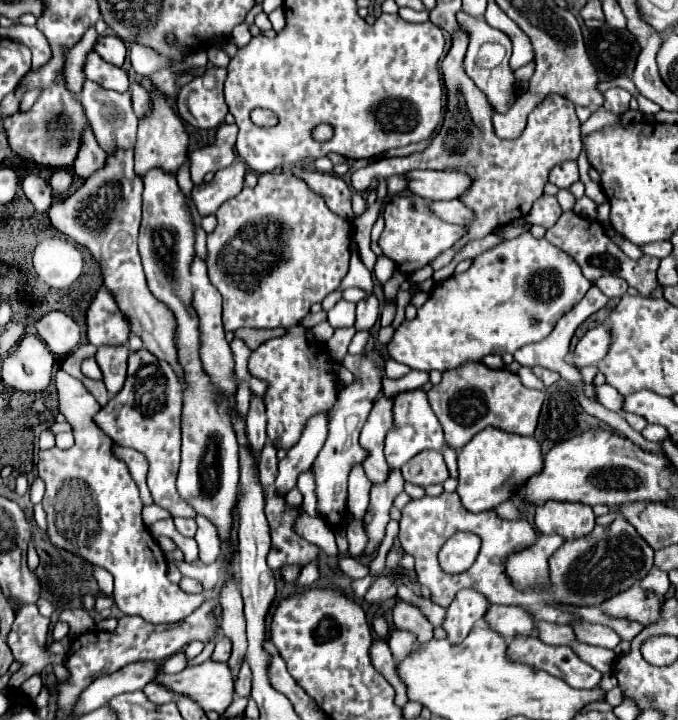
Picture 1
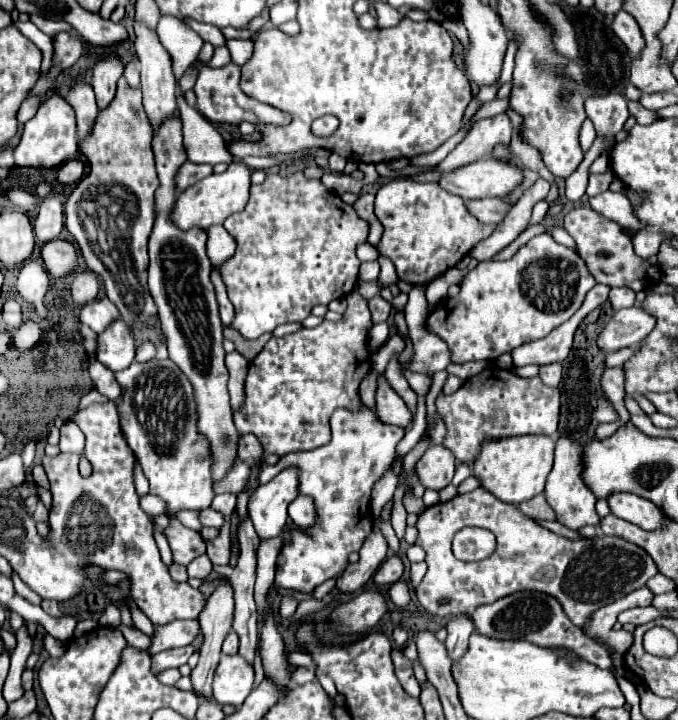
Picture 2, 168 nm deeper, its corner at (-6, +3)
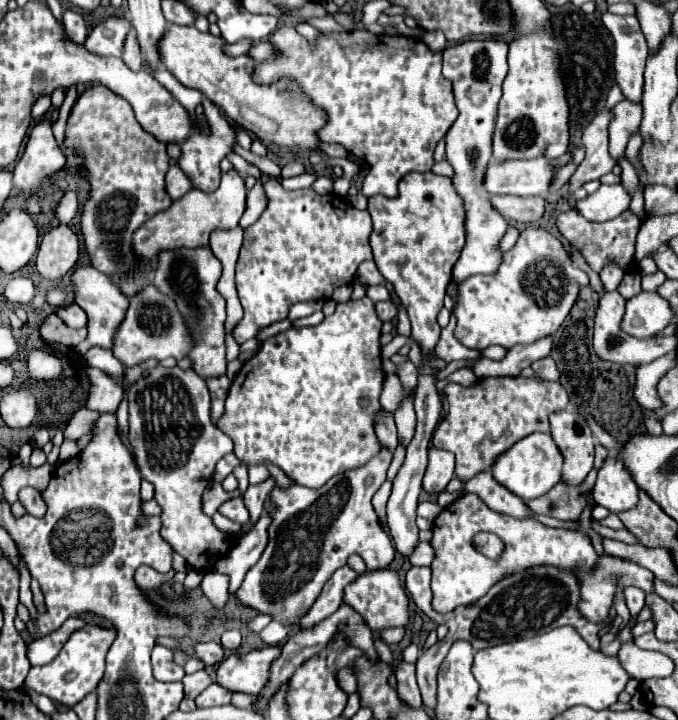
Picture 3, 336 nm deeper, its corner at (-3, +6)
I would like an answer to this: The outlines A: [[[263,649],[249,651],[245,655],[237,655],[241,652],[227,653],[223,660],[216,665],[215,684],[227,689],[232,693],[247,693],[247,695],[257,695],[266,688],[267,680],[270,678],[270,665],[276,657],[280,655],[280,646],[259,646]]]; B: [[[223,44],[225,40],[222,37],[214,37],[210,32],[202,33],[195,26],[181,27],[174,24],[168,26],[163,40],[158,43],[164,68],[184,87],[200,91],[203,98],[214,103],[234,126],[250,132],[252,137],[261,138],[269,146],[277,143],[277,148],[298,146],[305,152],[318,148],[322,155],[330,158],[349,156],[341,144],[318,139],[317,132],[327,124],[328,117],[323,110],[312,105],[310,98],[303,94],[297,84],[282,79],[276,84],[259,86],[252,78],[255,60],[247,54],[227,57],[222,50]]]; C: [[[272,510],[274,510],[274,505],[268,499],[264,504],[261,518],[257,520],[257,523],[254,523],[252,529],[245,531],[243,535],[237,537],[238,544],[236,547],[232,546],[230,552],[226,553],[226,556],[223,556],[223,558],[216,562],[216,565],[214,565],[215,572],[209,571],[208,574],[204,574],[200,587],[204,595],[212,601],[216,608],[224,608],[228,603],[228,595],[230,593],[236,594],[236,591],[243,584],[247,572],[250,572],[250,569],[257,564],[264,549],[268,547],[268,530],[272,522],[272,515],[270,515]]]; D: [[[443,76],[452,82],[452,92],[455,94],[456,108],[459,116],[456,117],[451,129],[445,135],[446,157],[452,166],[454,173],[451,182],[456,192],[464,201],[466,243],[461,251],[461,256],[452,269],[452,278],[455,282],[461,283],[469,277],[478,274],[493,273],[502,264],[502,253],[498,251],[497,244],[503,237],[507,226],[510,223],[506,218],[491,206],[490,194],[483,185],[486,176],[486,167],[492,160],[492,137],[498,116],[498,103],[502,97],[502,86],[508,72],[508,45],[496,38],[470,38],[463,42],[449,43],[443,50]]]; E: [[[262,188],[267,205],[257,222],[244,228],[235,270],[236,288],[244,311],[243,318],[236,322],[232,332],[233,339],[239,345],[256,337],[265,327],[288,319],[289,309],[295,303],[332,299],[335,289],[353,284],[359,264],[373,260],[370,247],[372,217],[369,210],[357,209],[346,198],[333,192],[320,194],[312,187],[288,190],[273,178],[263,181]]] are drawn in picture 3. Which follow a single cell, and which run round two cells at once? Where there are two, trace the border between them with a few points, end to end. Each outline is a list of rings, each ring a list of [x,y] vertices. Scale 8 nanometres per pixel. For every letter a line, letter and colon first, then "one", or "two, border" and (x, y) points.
A: one
B: one
C: two, border (215, 571), (224, 573), (228, 577), (228, 590), (230, 592)
D: one
E: one

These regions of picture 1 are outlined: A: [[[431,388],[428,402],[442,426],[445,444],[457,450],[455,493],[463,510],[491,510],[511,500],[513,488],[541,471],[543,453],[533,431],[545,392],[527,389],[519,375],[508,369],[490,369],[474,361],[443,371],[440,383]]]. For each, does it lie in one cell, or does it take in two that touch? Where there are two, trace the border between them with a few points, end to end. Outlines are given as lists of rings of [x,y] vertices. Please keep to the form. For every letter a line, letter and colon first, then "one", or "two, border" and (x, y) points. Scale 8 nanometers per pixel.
A: two, border (532, 436), (508, 432), (489, 425), (479, 430), (457, 450)

